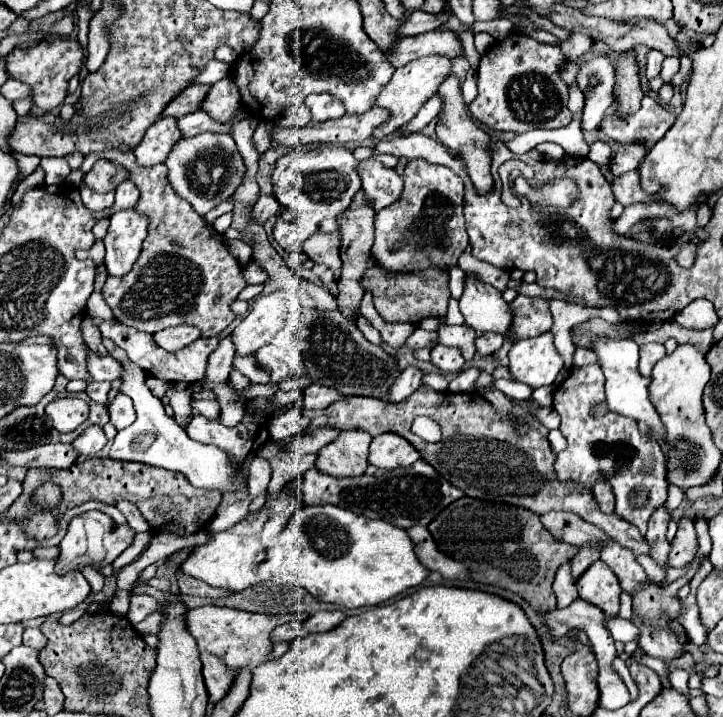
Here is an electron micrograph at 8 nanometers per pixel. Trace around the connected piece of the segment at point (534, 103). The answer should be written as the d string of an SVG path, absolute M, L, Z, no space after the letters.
M528 34L506 36L482 56L478 66L478 96L470 102L468 110L488 128L502 132L566 126L572 120L572 114L566 106L560 108L560 98L568 100L568 92L560 94L560 86L564 86L560 78L564 60L560 46L538 42Z

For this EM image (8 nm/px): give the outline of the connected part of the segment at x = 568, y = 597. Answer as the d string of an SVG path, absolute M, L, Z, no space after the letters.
M570 560L564 562L556 574L556 580L554 580L554 594L558 598L558 608L566 608L570 606L576 598L578 598L578 592L576 592L576 586L572 582L572 568L570 568Z

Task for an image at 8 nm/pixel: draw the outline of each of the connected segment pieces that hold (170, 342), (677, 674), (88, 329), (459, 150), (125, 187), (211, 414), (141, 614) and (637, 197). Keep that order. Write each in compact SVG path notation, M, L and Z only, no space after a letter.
M176 326L154 334L156 344L162 346L164 350L180 350L198 338L200 338L200 330L196 330L196 326Z
M670 666L670 684L676 692L680 692L682 696L686 696L690 700L690 688L688 688L688 672Z
M85 315L82 320L82 333L87 345L95 345L95 342L102 342L102 335L99 328L88 315Z
M452 74L448 76L442 86L438 88L438 94L444 98L444 108L438 114L438 124L436 124L436 134L438 140L446 146L446 148L454 148L454 152L458 156L464 158L464 166L466 172L476 188L478 194L488 194L488 190L492 190L494 180L490 174L490 164L492 164L492 138L488 132L484 132L470 116L466 110L466 104L462 100L462 92L458 88L458 78Z
M124 180L118 188L116 188L116 202L112 206L112 214L122 210L122 208L130 208L130 206L136 206L138 202L138 188L132 180Z
M192 398L190 406L192 406L194 410L198 410L198 412L200 412L202 416L206 416L206 418L216 418L216 416L220 414L220 404L218 404L218 402L210 402L210 400L196 400L196 398Z
M132 594L132 600L130 600L130 610L126 614L126 618L132 622L132 624L138 624L142 620L146 620L152 612L160 612L162 610L162 604L146 594L142 596L134 596Z
M636 170L618 176L614 180L614 184L612 184L612 190L614 190L614 198L622 206L630 206L634 202L648 202L648 200L652 200L652 194L644 192L644 188L640 186L640 174Z

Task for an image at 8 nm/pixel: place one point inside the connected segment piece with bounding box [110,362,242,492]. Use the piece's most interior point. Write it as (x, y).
(155, 438)

